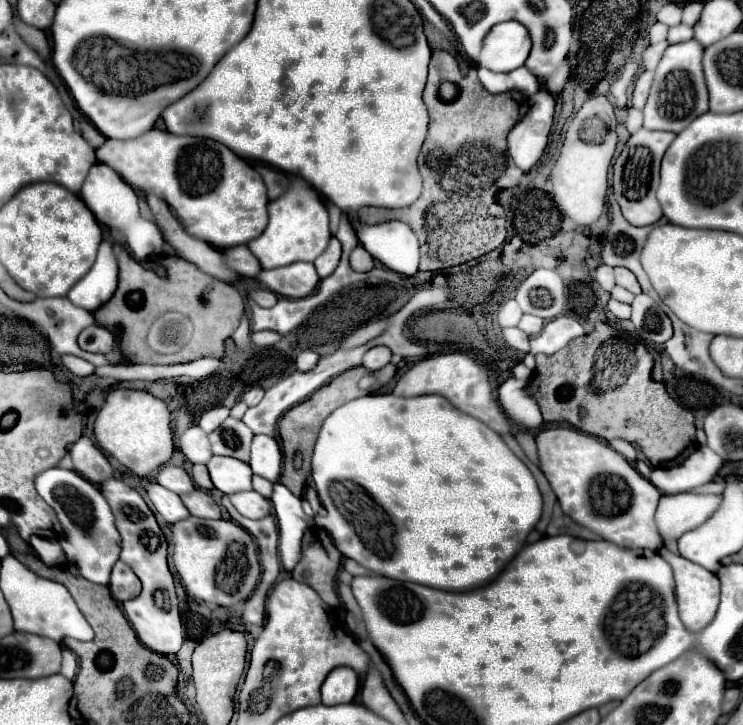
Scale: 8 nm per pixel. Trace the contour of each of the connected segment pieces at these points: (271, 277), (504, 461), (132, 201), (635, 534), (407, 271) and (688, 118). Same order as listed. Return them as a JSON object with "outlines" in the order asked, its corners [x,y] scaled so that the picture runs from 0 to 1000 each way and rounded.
{"outlines":[[[[398,361],[390,367],[355,372],[347,381],[347,389],[377,408],[409,411],[423,403],[425,392],[431,389],[431,381],[425,378],[420,361]]],[[[498,543],[450,566],[439,577],[428,610],[423,615],[420,659],[428,676],[428,687],[441,709],[431,717],[431,728],[436,728],[447,739],[452,756],[466,770],[479,772],[485,781],[501,786],[509,794],[520,794],[536,803],[560,803],[587,814],[630,817],[662,803],[668,792],[673,792],[689,775],[689,770],[705,756],[711,737],[721,728],[721,723],[729,714],[729,681],[708,640],[689,626],[689,621],[678,612],[673,599],[668,599],[641,577],[614,566],[600,549],[587,543],[560,549],[536,549],[530,543]]],[[[135,223],[127,226],[113,248],[108,270],[137,309],[143,309],[145,314],[159,314],[162,320],[170,323],[170,337],[175,339],[180,356],[199,359],[218,348],[218,339],[221,339],[218,323],[213,320],[210,312],[205,317],[194,314],[197,303],[188,301],[188,295],[186,295],[186,270],[180,268],[180,262],[175,257],[162,251],[159,240],[151,232],[145,232],[143,226],[135,226]]],[[[743,585],[721,596],[721,618],[729,654],[740,665],[759,709],[775,723],[837,756],[888,759],[894,753],[880,720],[888,679],[829,621],[797,599]]],[[[479,303],[474,306],[485,337],[520,370],[544,381],[557,381],[563,375],[565,337],[549,309],[533,306],[533,312],[490,312],[479,309]]],[[[937,55],[904,61],[896,66],[880,105],[875,135],[867,146],[867,177],[918,182],[934,163],[953,154],[953,121],[945,97],[948,63]]]]}

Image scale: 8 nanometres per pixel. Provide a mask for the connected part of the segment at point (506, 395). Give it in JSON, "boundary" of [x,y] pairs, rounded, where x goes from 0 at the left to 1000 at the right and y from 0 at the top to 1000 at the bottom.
{"boundary":[[[684,521],[681,527],[673,530],[670,535],[670,552],[678,568],[700,588],[708,593],[724,593],[729,588],[729,574],[724,566],[724,557],[713,541],[713,527],[711,524],[697,524],[697,521]]]}

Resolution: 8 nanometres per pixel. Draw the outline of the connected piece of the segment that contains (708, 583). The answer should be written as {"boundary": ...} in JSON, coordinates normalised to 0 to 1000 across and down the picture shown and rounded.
{"boundary":[[[891,756],[888,764],[902,775],[902,781],[907,783],[907,797],[910,797],[910,822],[913,822],[913,841],[915,841],[915,855],[923,863],[923,869],[929,872],[942,872],[948,869],[948,863],[953,863],[958,858],[958,852],[964,850],[966,841],[966,830],[969,830],[969,800],[964,792],[953,789],[945,781],[937,781],[926,772],[921,772],[918,767]]]}

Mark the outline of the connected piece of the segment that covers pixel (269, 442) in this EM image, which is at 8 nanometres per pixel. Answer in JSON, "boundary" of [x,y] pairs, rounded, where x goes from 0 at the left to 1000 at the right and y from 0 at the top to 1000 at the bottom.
{"boundary":[[[342,601],[339,607],[339,629],[336,646],[342,654],[371,665],[380,646],[380,623],[369,604],[363,601]]]}

